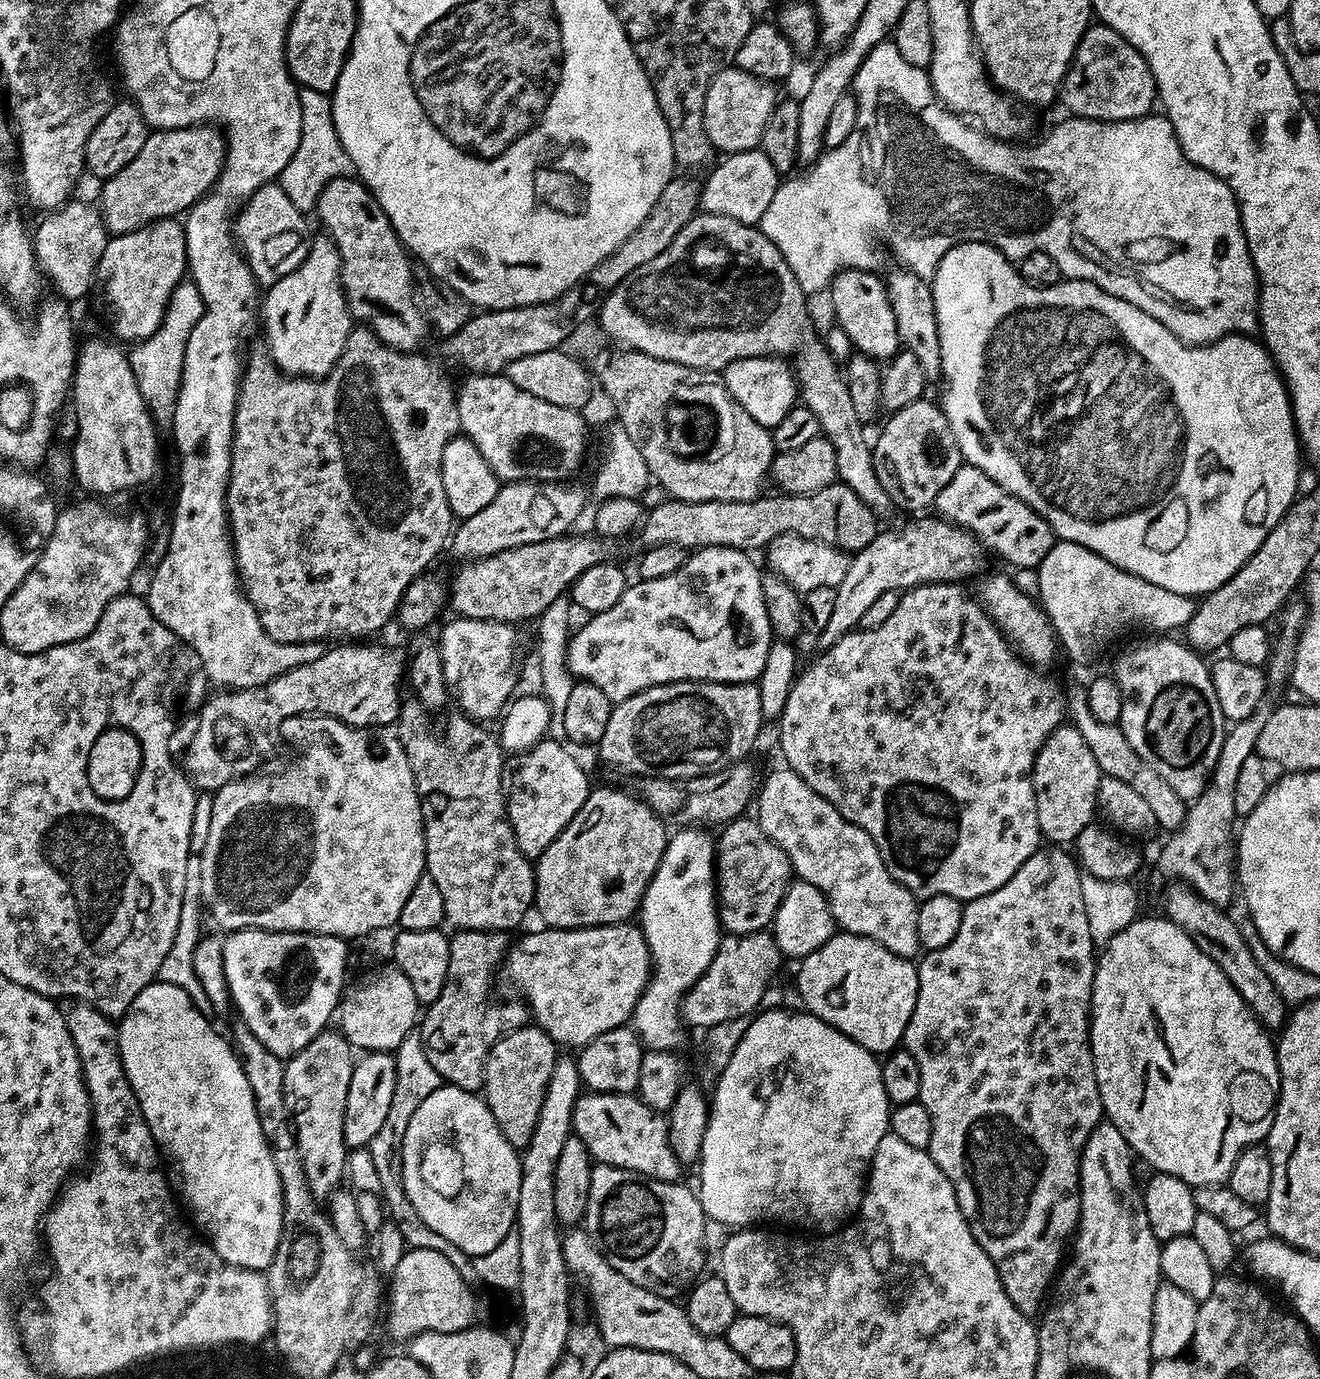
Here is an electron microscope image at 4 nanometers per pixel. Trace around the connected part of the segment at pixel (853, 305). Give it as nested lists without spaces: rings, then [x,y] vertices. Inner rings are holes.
[[[848,268],[840,272],[832,279],[830,293],[832,292],[832,312],[836,315],[835,323],[850,338],[853,349],[857,353],[870,356],[877,362],[887,362],[901,351],[902,345],[898,338],[898,326],[894,322],[894,310],[890,306],[888,297],[888,286],[883,279],[876,277],[877,273],[863,268]]]

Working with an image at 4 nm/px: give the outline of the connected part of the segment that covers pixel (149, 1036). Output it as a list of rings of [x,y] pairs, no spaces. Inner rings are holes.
[[[157,983],[142,990],[138,998],[134,998],[131,1008],[119,1017],[118,1020],[118,1050],[122,1058],[122,1066],[126,1070],[126,1078],[142,1106],[142,1118],[146,1118],[146,1126],[150,1126],[150,1134],[156,1139],[161,1153],[172,1159],[172,1168],[180,1179],[178,1192],[183,1203],[188,1203],[187,1211],[192,1211],[191,1219],[195,1227],[202,1233],[203,1239],[211,1244],[213,1250],[226,1262],[230,1262],[239,1268],[245,1268],[251,1272],[263,1273],[270,1266],[274,1254],[278,1250],[278,1242],[282,1234],[282,1210],[284,1209],[284,1195],[282,1194],[282,1182],[278,1178],[278,1166],[274,1166],[272,1151],[268,1148],[266,1138],[262,1134],[262,1126],[258,1126],[258,1110],[256,1099],[250,1090],[250,1082],[246,1082],[246,1074],[239,1068],[236,1062],[235,1051],[230,1050],[227,1043],[220,1044],[216,1036],[207,1028],[204,1021],[205,1013],[197,1009],[187,996],[183,995],[177,988],[171,988],[169,984]]]

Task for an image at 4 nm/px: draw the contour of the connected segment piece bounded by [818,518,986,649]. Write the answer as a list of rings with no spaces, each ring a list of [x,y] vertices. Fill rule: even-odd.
[[[943,518],[935,519],[912,520],[893,532],[877,531],[875,538],[849,559],[846,578],[835,589],[830,622],[818,634],[821,649],[834,646],[847,632],[859,629],[862,614],[866,614],[878,594],[900,592],[917,584],[964,582],[967,576],[985,571],[985,546],[964,528]]]

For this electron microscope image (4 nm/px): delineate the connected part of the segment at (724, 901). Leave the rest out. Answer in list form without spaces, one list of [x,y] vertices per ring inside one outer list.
[[[755,818],[732,820],[719,832],[716,840],[716,913],[720,915],[720,927],[730,936],[763,932],[771,925],[786,890],[793,882],[790,858],[786,858],[784,851],[765,834],[760,821]]]

